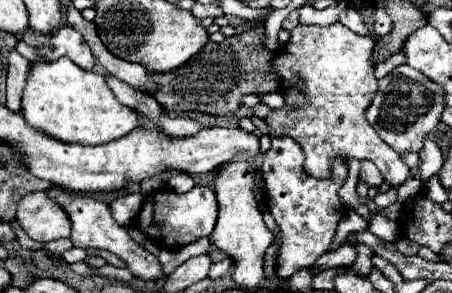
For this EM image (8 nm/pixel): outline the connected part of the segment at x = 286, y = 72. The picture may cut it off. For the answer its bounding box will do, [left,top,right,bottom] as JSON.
[266,23,410,189]

